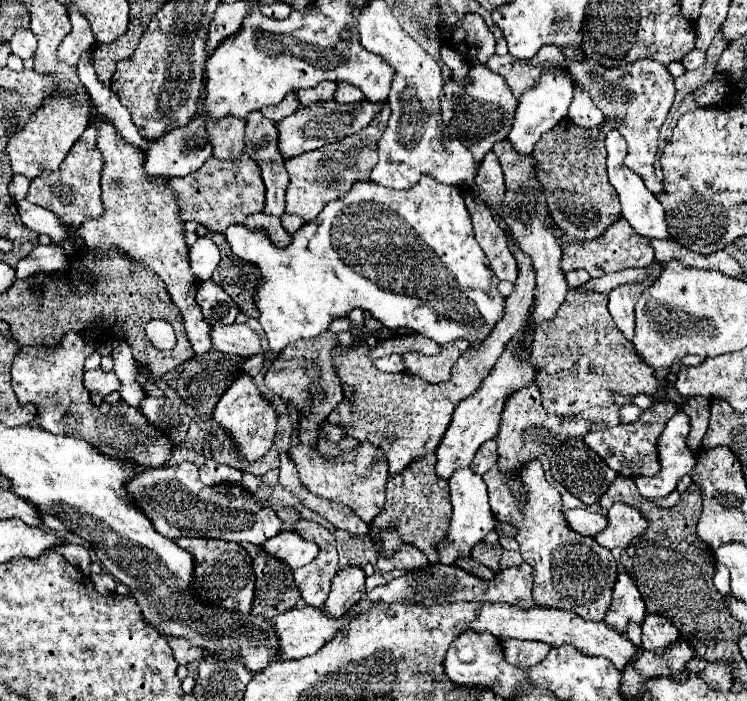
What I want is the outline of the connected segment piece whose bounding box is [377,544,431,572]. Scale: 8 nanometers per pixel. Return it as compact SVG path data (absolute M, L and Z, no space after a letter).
M405 544L393 558L385 558L385 560L379 558L377 566L383 572L391 572L391 570L411 570L413 572L417 568L429 568L431 562L419 548Z

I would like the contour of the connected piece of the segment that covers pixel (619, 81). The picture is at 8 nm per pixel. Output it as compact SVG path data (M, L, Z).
M579 52L577 60L573 60L573 62L567 64L567 66L569 66L569 74L573 76L573 82L579 84L583 90L589 92L591 100L603 110L605 116L613 116L613 118L623 118L623 120L625 120L625 122L621 124L621 128L619 128L621 136L623 136L625 142L627 142L625 168L629 168L629 170L633 170L637 176L641 176L643 182L645 182L645 186L647 186L655 196L659 196L659 194L663 192L663 190L661 190L661 188L663 188L663 186L661 186L663 172L658 158L668 142L666 140L670 140L677 120L683 114L696 110L699 107L695 102L693 92L687 94L687 96L679 102L679 106L675 104L675 100L673 103L673 98L675 98L673 76L669 74L669 70L667 70L663 64L657 64L657 62L653 62L653 60L637 60L637 62L629 64L629 66L623 66L623 68L603 68L601 64L583 58L583 54Z

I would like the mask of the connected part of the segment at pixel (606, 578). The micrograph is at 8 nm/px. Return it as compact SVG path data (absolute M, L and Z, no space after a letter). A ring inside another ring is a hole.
M531 460L529 464L523 464L521 470L517 472L517 480L525 486L525 502L521 504L511 488L505 482L505 474L497 468L497 464L485 472L485 484L489 492L489 504L491 512L499 522L507 522L515 528L515 540L519 542L519 552L523 554L523 560L531 564L533 568L533 600L535 608L559 608L567 612L575 612L583 620L603 620L605 612L611 604L611 594L613 594L613 584L617 580L617 562L613 560L611 552L607 548L601 548L595 538L591 536L581 536L573 532L561 512L561 494L557 492L555 486L551 486L545 480L545 472L541 468L539 460Z

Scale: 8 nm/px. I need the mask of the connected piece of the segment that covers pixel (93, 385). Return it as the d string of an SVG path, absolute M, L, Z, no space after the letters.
M97 368L85 372L85 386L89 388L89 392L99 392L101 396L107 396L113 390L119 390L121 384L113 372L103 372L101 368Z

